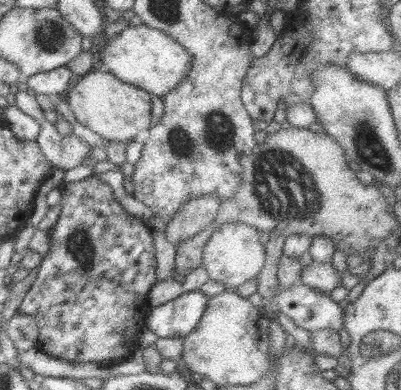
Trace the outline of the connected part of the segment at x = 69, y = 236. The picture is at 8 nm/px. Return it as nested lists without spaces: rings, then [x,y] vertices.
[[[96,178],[81,179],[69,183],[62,183],[60,188],[61,198],[59,201],[59,215],[54,226],[48,231],[49,244],[48,251],[42,257],[34,282],[25,293],[16,313],[32,316],[37,327],[37,342],[40,348],[48,356],[60,360],[67,360],[71,363],[98,363],[103,366],[112,366],[128,358],[136,348],[136,337],[145,327],[144,319],[149,314],[151,308],[146,302],[150,288],[155,284],[156,274],[154,274],[154,254],[152,248],[151,230],[137,216],[135,211],[128,211],[122,208],[113,197],[110,187],[103,188]]]

